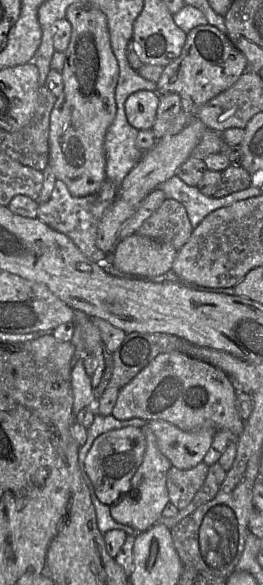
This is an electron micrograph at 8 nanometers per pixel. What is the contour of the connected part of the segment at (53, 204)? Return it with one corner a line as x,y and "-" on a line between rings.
57,179
49,200
38,205
37,218
50,228
68,236
91,261
96,263
103,261
106,259
106,253
96,245
97,229
106,210
117,196
117,188
113,182
106,179
96,193
84,197
74,197
66,184

